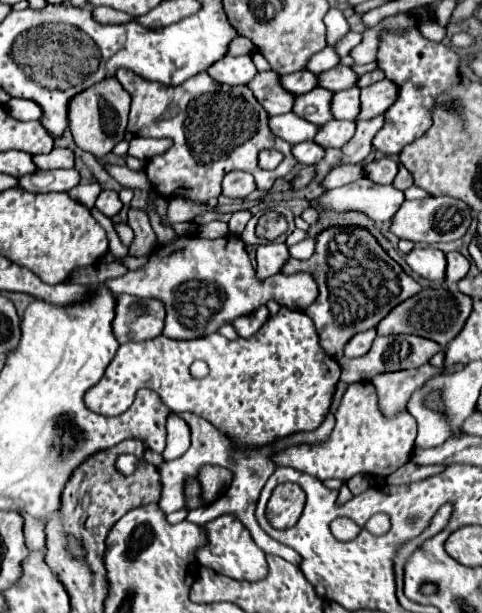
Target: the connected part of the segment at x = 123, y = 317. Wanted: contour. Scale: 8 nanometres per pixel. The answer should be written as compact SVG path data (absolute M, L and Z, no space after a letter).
M118 294L114 310L114 332L120 344L142 342L162 334L166 310L160 300Z

